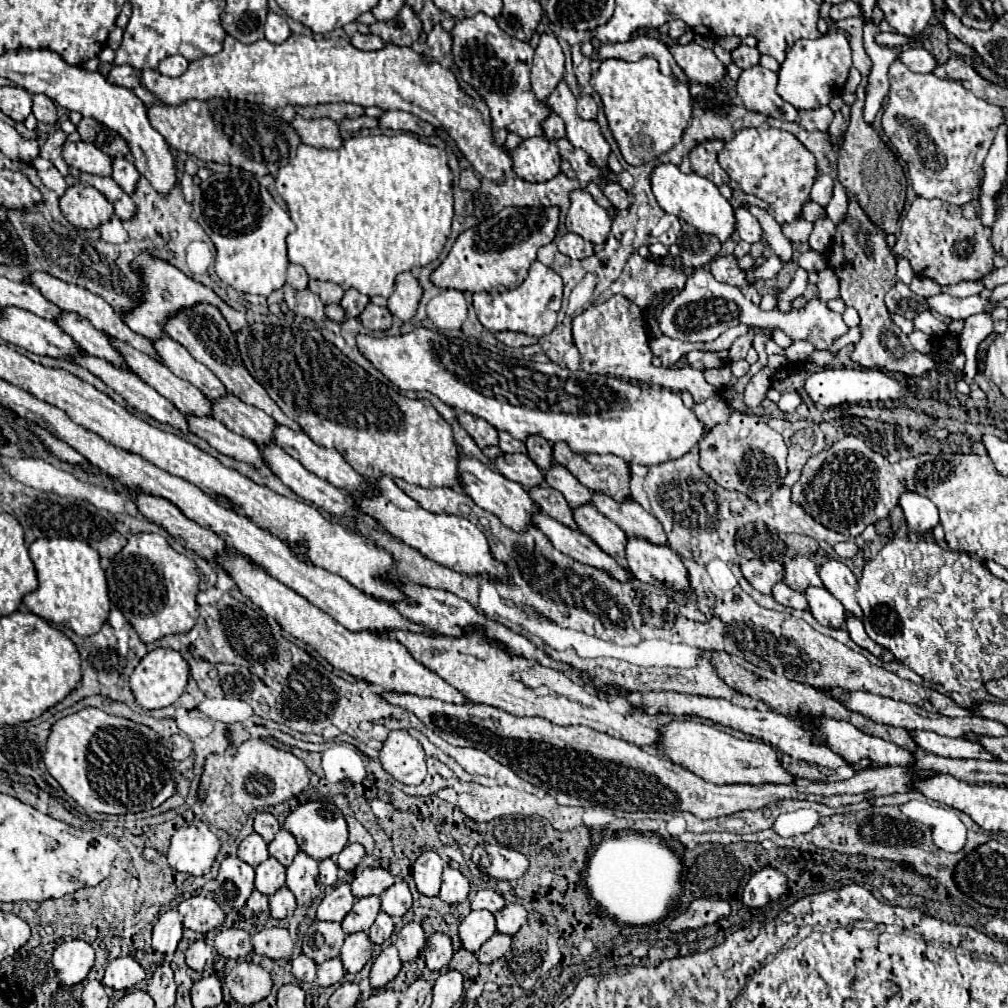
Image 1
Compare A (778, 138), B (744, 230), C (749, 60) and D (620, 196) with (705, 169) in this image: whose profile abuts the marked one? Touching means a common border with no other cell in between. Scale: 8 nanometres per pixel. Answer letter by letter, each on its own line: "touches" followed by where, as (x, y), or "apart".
A: touches (720, 165)
B: apart
C: apart
D: apart

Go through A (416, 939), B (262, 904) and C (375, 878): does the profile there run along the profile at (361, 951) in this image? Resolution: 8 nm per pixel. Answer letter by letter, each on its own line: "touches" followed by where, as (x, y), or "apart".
A: apart
B: apart
C: apart

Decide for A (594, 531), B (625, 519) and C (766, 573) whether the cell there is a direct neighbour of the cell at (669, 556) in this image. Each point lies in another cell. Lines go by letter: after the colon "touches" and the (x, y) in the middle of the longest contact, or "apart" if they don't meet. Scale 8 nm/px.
A: touches (625, 546)
B: touches (647, 539)
C: apart

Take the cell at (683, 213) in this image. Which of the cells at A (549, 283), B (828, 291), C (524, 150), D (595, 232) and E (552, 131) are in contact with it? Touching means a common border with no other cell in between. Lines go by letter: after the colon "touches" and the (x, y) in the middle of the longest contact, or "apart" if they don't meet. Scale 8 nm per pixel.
A: apart
B: apart
C: apart
D: apart
E: apart

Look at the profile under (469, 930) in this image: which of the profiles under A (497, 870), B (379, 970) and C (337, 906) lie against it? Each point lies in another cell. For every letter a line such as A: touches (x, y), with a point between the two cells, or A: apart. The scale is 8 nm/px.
A: apart
B: apart
C: apart

